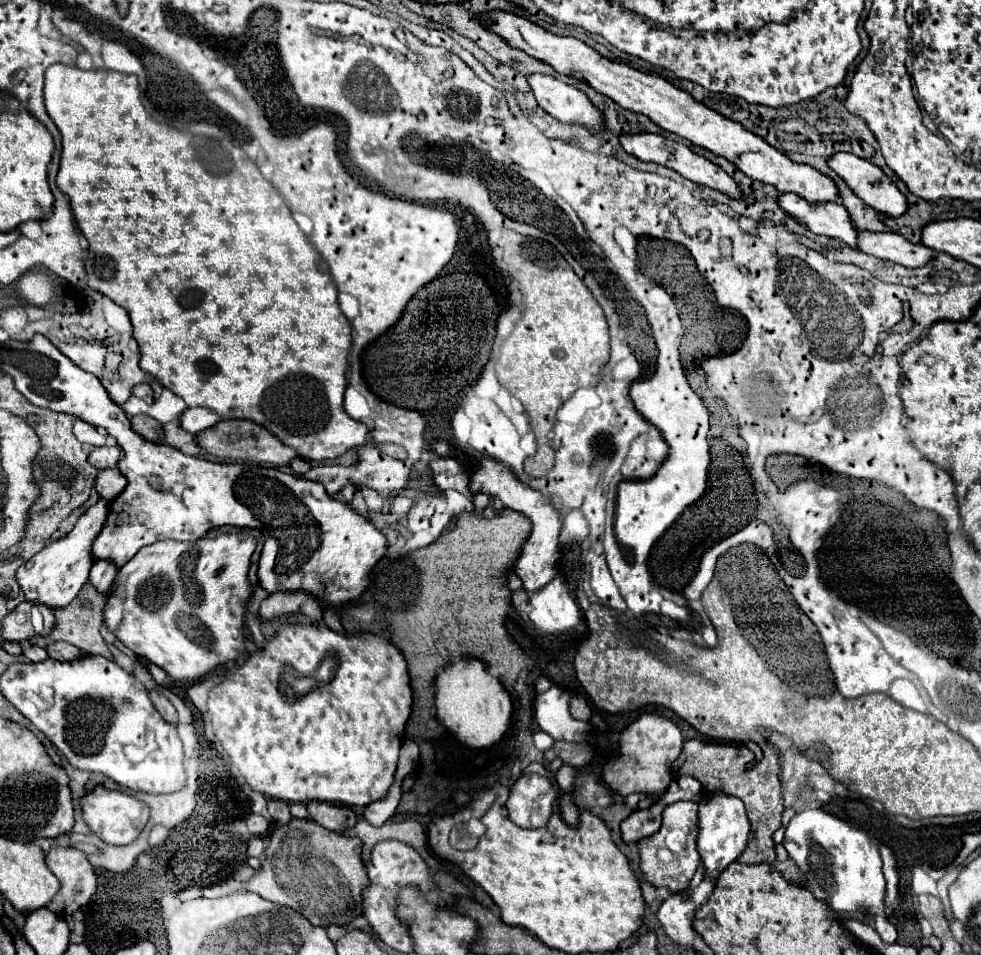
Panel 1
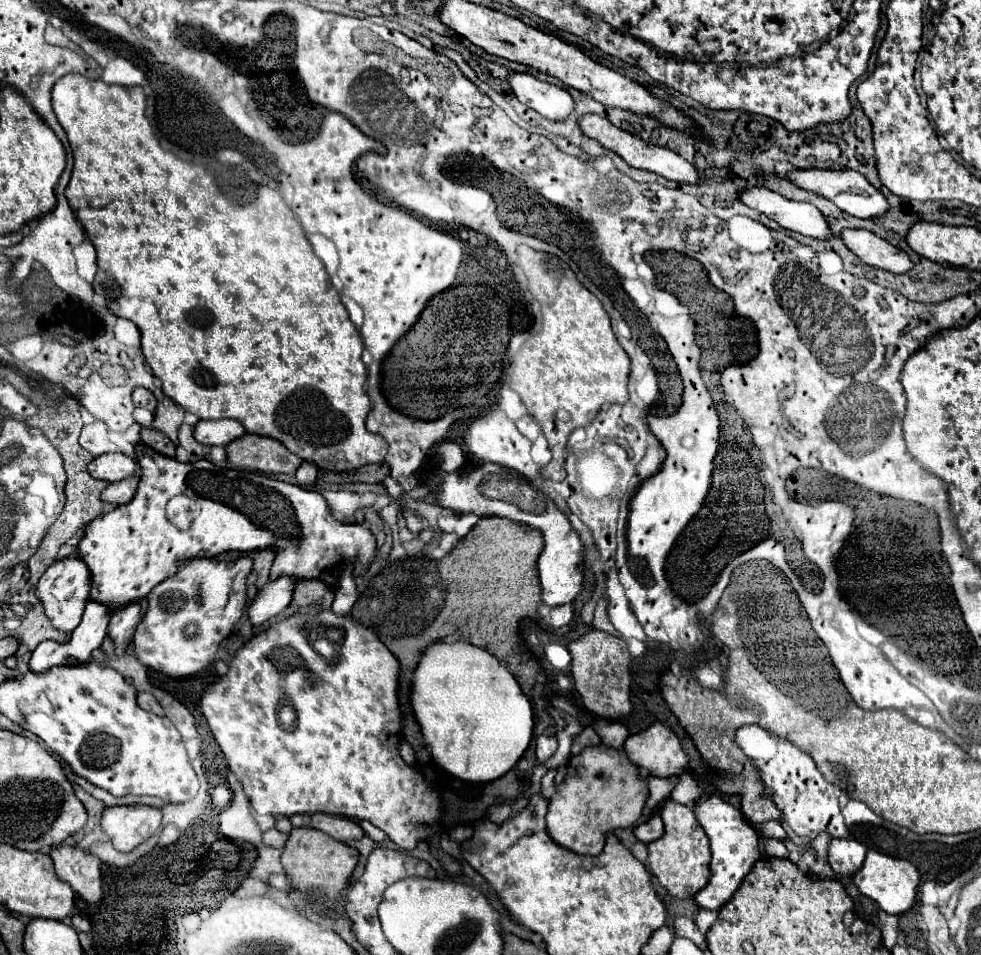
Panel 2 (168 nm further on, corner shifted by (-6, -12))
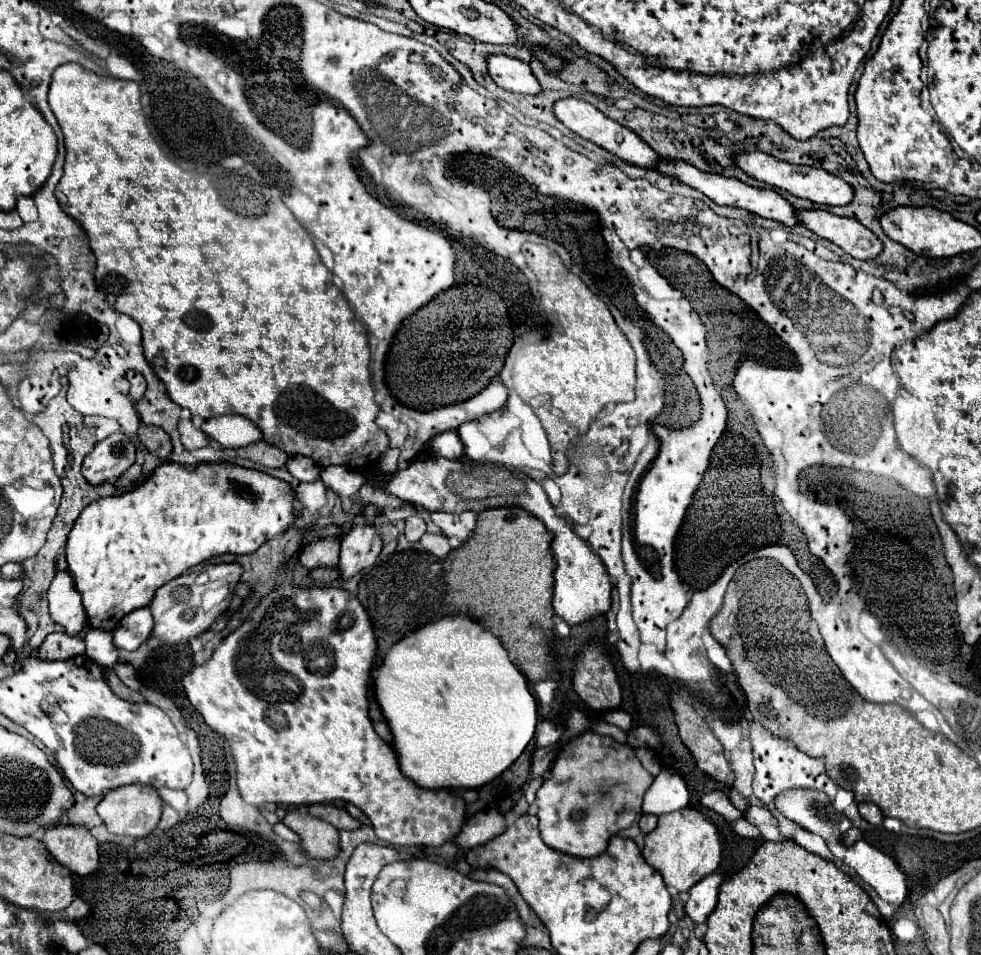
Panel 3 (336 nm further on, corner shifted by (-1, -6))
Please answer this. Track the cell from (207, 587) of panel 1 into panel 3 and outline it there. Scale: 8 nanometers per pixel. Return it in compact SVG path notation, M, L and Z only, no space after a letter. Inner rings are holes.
M220 563L220 565L206 565L202 571L184 573L164 583L154 593L154 599L148 605L154 617L152 635L164 641L166 645L190 643L192 639L200 637L228 609L228 603L234 595L236 583L240 581L240 575L242 575L240 563Z

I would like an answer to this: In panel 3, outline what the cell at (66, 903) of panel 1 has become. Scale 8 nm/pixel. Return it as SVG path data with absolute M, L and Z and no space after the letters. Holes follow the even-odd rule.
M56 825L46 829L42 843L50 855L76 875L90 875L100 861L98 843L86 827Z

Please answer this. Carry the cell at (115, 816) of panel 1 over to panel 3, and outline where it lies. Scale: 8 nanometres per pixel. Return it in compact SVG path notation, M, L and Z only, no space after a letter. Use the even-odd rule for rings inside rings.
M124 785L120 789L108 791L96 807L104 825L114 835L130 835L130 837L146 837L152 833L162 815L162 799L156 789L148 789L148 785Z

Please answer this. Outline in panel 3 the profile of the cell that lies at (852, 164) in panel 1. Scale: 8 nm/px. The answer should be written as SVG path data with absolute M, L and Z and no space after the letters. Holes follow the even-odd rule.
M754 151L754 153L742 153L740 157L736 157L736 165L748 173L750 177L764 181L768 185L774 185L778 189L784 189L796 197L802 199L810 199L814 203L820 205L848 205L854 197L854 189L852 185L848 185L842 177L832 175L820 167L808 167L808 165L792 165L786 161L778 161L776 157L762 153L762 151Z

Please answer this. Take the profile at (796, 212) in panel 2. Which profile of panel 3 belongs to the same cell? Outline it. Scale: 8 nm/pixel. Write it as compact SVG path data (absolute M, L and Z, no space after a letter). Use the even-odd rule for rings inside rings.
M664 159L662 165L656 167L656 171L668 175L668 177L676 177L678 181L698 189L700 193L704 193L706 197L710 197L716 205L732 205L732 207L740 207L740 209L746 209L750 213L756 213L760 217L766 217L766 219L772 219L772 221L778 221L782 225L800 225L800 217L796 213L796 207L784 199L780 193L772 191L772 189L758 189L758 187L750 187L746 183L742 183L740 179L732 179L732 177L724 177L724 175L716 175L716 173L704 173L704 171L698 171L696 167L684 163L684 161L668 161Z

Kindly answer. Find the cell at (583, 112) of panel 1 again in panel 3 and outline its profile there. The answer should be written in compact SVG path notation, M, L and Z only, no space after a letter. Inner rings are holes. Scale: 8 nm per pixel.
M492 55L488 59L488 73L506 91L522 95L540 95L544 89L532 75L530 65L506 55Z

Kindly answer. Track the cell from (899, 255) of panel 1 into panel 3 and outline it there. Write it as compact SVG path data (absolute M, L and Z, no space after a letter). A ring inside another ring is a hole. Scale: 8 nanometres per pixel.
M798 211L802 225L812 229L816 235L838 245L844 253L854 259L874 259L882 253L882 241L860 221L850 217L838 217L828 211Z

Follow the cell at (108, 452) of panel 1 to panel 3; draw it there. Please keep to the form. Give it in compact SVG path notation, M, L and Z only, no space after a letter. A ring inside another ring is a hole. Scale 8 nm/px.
M112 433L98 441L94 449L84 457L82 475L88 483L98 485L104 481L116 481L134 463L134 443L124 433Z

